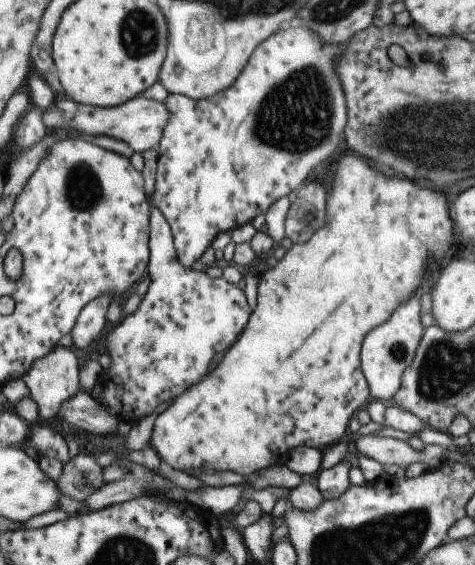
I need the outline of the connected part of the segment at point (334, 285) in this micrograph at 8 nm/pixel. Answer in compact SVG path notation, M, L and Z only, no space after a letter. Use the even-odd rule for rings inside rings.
M359 153L341 156L336 162L334 173L332 188L328 193L329 199L326 199L327 217L329 217L327 225L319 229L315 237L309 239L305 245L295 245L277 267L265 273L265 277L259 283L259 305L251 315L251 323L247 325L247 331L243 331L243 339L239 339L239 343L235 343L235 347L229 349L223 363L213 373L209 373L201 381L201 385L197 383L195 387L187 389L165 413L159 415L155 423L151 447L161 455L163 461L171 463L171 467L181 471L195 469L201 473L217 473L217 471L229 469L249 477L261 469L270 468L271 465L283 464L290 451L298 447L319 448L325 452L329 447L347 439L356 413L373 401L366 375L361 369L361 345L367 337L367 331L387 321L391 311L395 311L403 301L409 299L409 295L419 287L427 265L433 265L439 259L443 259L447 247L453 243L453 223L449 219L447 199L441 193L427 187L419 187L411 179L385 177L377 169L367 165L367 161L363 161Z

